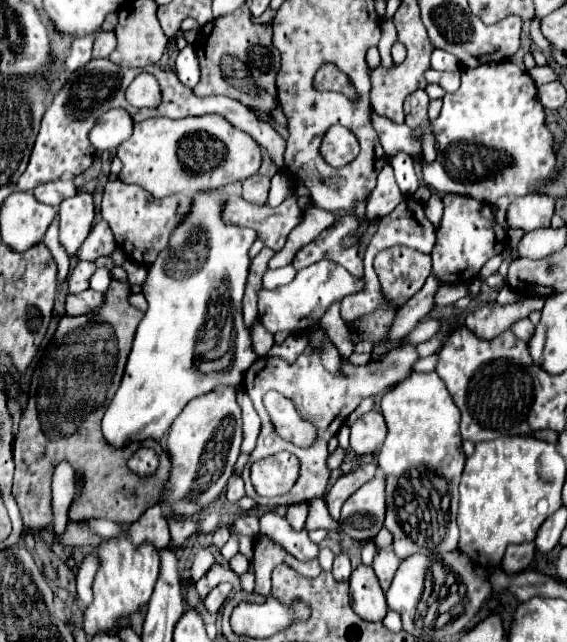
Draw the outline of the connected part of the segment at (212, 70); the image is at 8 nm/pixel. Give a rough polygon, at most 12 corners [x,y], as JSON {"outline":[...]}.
{"outline":[[243,4],[199,30],[197,96],[277,106],[271,24]]}

